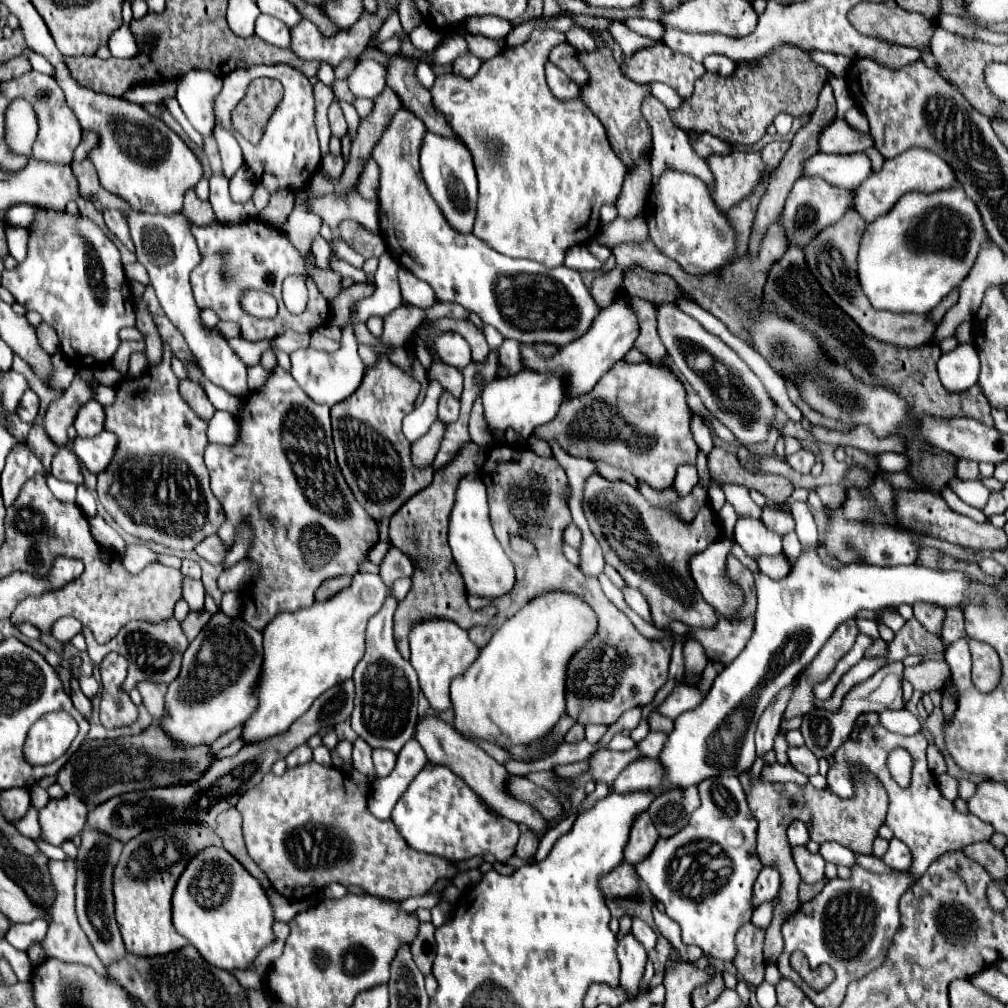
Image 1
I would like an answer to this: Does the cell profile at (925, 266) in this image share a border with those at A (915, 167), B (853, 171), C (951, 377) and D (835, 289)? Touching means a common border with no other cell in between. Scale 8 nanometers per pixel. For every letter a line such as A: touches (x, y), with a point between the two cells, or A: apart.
A: touches (910, 192)
B: apart
C: apart
D: touches (864, 290)

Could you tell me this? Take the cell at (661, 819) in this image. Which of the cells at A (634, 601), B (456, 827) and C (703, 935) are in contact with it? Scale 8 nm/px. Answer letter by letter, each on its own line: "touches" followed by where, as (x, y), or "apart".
A: apart
B: apart
C: touches (689, 817)

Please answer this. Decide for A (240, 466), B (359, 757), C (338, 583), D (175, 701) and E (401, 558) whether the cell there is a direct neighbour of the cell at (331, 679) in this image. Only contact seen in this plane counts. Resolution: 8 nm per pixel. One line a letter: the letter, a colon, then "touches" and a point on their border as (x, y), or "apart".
A: touches (288, 611)
B: apart
C: touches (336, 592)
D: touches (258, 680)
E: touches (384, 582)

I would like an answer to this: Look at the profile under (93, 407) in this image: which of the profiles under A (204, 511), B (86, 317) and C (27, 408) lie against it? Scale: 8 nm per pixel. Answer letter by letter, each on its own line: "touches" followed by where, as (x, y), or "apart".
A: touches (104, 418)
B: apart
C: apart

